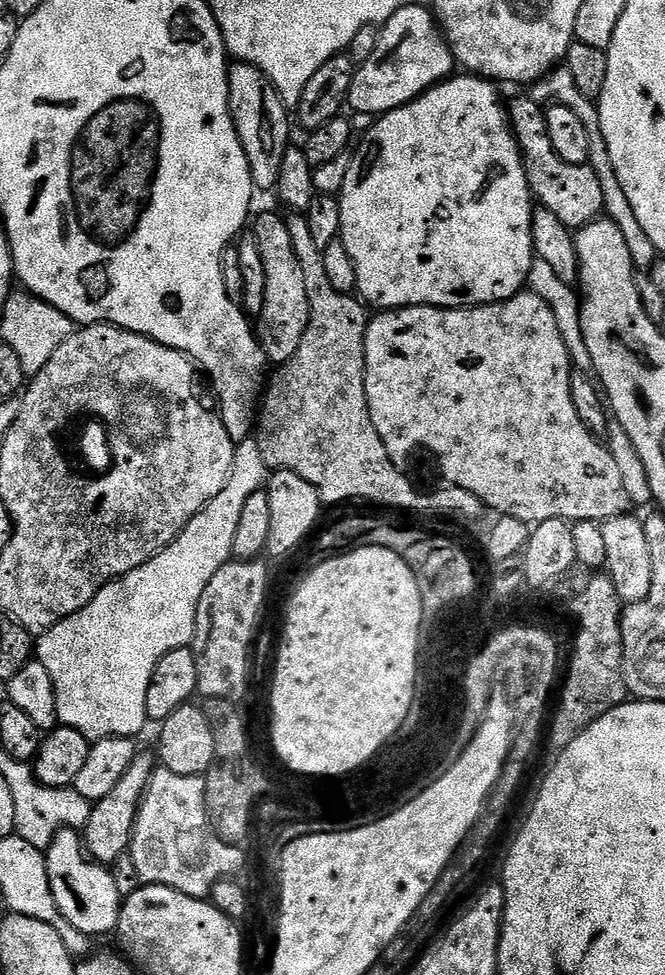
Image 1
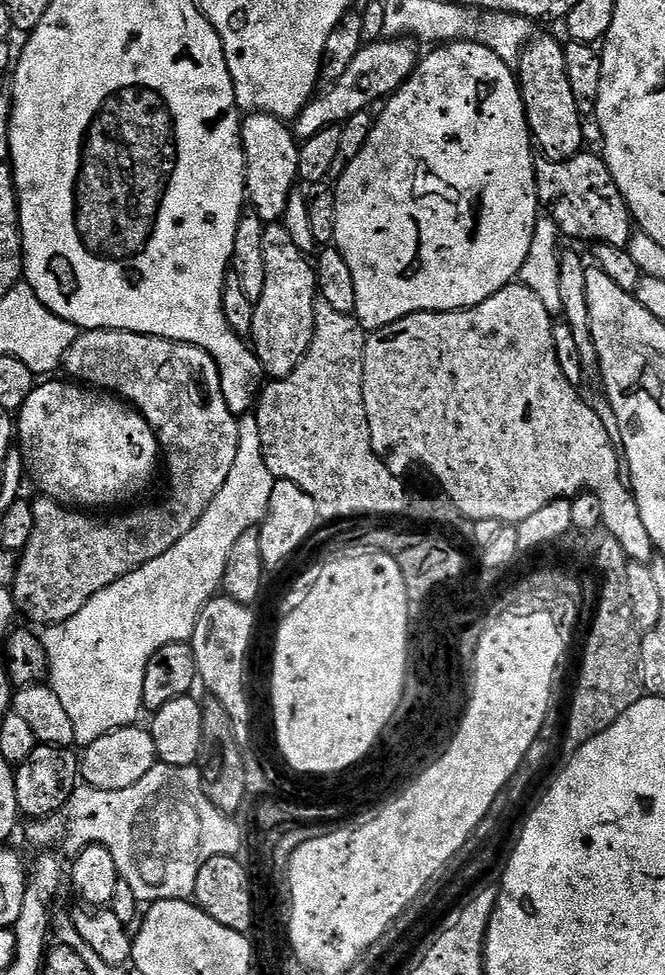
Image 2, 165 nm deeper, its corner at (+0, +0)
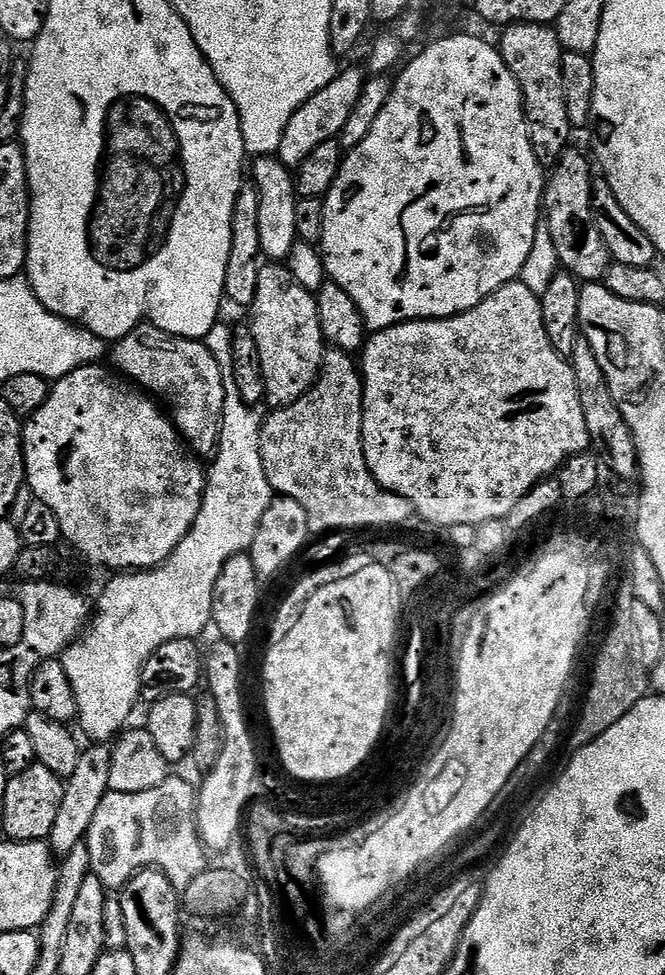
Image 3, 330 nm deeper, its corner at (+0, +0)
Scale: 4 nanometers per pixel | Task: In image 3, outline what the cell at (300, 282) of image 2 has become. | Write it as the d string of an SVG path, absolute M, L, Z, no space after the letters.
M268 262L258 274L258 294L254 294L250 315L254 342L258 342L258 354L262 357L267 407L275 410L290 406L311 390L324 361L326 345L318 322L316 297L306 286L294 282L294 274L283 263Z

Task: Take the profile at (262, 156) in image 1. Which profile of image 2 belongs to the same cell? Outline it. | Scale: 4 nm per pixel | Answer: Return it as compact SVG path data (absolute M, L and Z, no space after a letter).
M253 112L243 117L240 141L244 147L244 186L246 200L255 219L265 224L283 221L286 202L298 184L298 143L293 129L277 116Z

